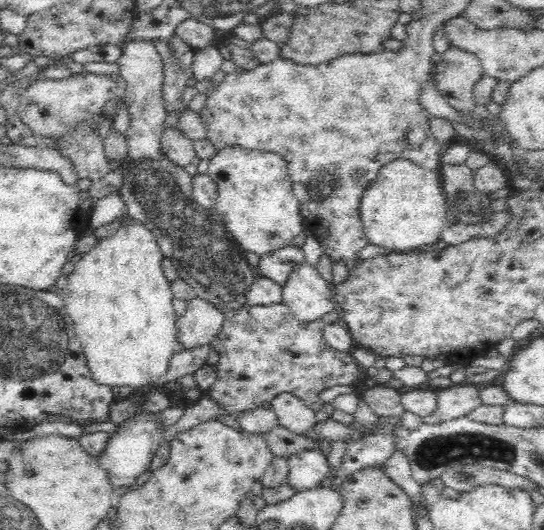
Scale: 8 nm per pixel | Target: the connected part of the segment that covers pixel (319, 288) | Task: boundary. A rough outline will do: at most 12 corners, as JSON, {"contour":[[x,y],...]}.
{"contour":[[308,262],[290,272],[283,304],[298,321],[336,309],[333,284]]}

